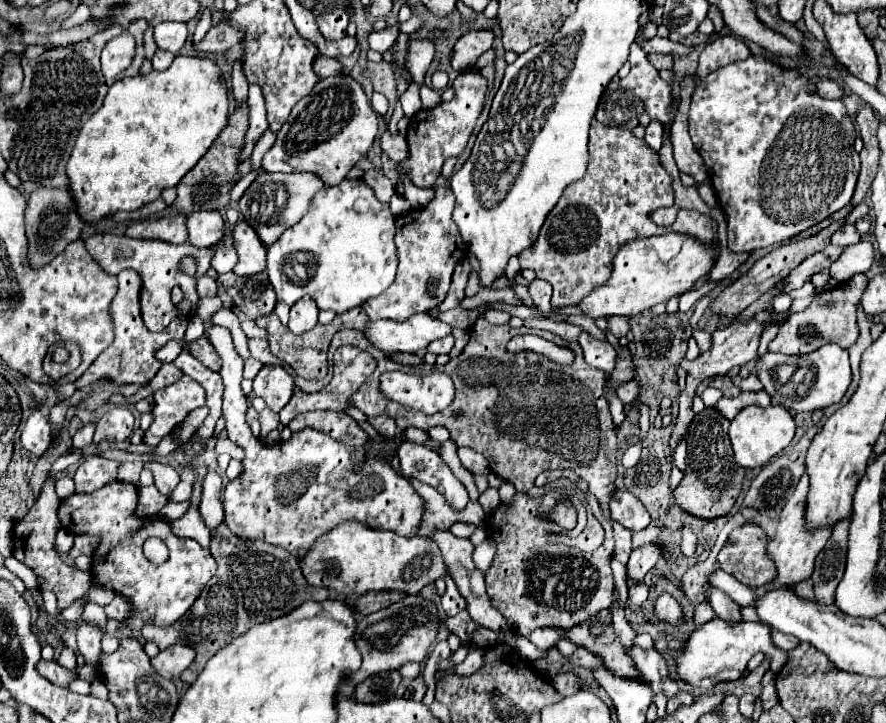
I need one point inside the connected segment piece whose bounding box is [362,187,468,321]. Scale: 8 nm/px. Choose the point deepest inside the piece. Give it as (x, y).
(429, 246)

